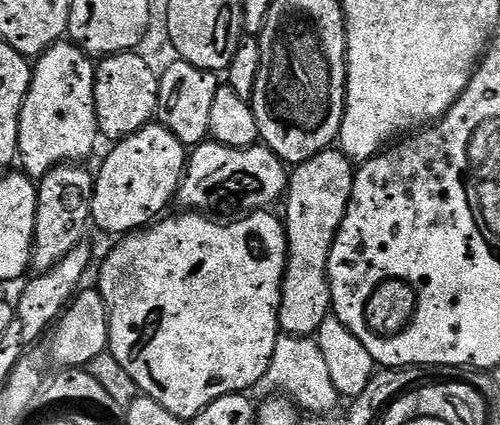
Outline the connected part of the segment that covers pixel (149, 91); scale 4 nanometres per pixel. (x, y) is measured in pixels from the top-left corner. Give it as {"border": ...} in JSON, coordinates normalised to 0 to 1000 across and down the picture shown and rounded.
{"border":[[[272,122],[212,127],[190,155],[190,273],[200,322],[240,329],[278,311],[314,275],[318,184]]]}

